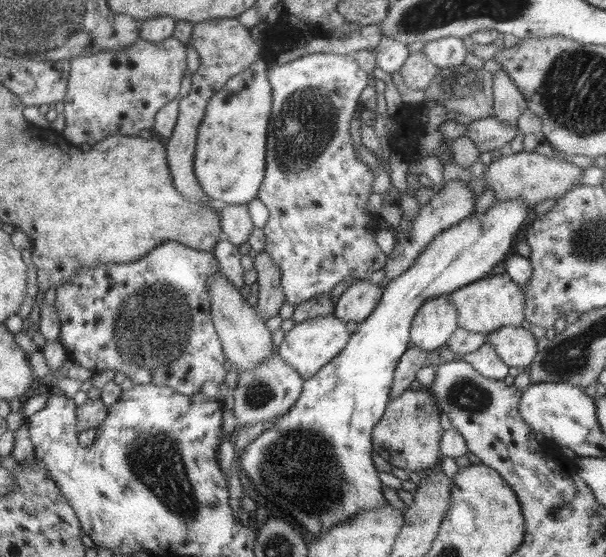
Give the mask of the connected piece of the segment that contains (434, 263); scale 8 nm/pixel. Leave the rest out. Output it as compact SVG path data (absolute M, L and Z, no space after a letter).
M510 199L509 201L497 201L494 202L492 207L486 210L482 215L471 215L465 218L461 223L452 225L449 229L443 230L437 235L427 248L423 250L421 254L415 260L415 263L407 270L403 272L403 275L396 277L388 283L387 287L382 291L381 299L377 304L377 307L371 312L371 315L365 319L365 321L357 324L357 330L351 334L347 345L343 348L343 351L339 353L333 360L328 361L326 366L323 366L311 379L305 380L303 383L303 390L301 390L300 396L293 404L293 407L289 409L287 413L279 416L274 421L272 428L265 430L260 436L258 436L252 443L247 445L244 450L240 451L240 465L241 469L245 471L245 475L249 477L249 483L251 487L267 501L270 506L277 507L277 509L284 513L286 517L293 520L299 527L305 529L305 534L309 535L321 535L324 531L331 529L334 525L347 521L350 517L359 515L362 511L369 511L370 509L377 509L386 505L386 499L383 496L382 483L379 480L377 474L377 468L373 464L373 448L372 448L372 431L375 425L381 421L382 415L385 413L387 404L391 399L391 389L394 377L394 371L397 362L400 357L409 349L410 342L410 327L412 319L419 309L420 305L423 305L424 300L431 299L432 297L447 296L453 293L456 289L461 289L464 285L477 281L479 278L487 277L490 275L491 270L501 263L507 255L510 255L513 251L513 243L517 240L517 235L521 231L523 225L527 225L533 219L533 208L524 204L524 201L520 199Z

